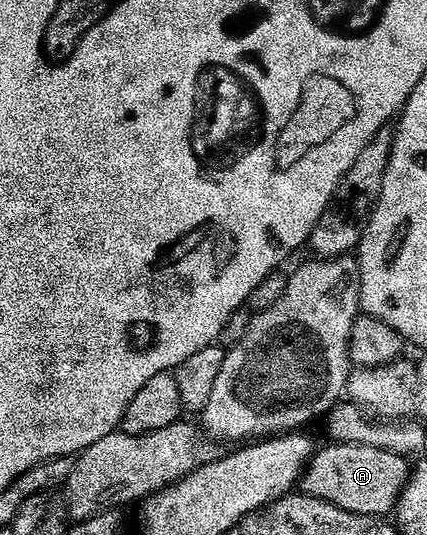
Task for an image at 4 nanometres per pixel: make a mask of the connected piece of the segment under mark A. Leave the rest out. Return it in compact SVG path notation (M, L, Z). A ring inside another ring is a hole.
M332 442L331 447L316 450L303 472L302 494L329 501L354 515L387 517L398 508L409 478L409 463L404 456L385 449L362 447L356 443Z

